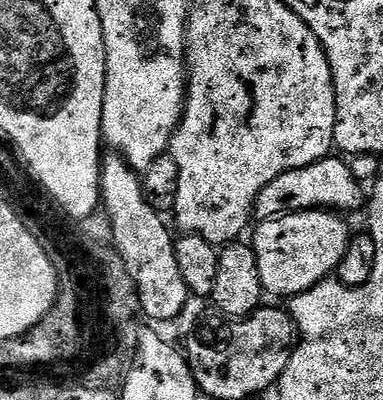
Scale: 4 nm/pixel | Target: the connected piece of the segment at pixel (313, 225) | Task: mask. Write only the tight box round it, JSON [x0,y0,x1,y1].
[250,210,353,298]

